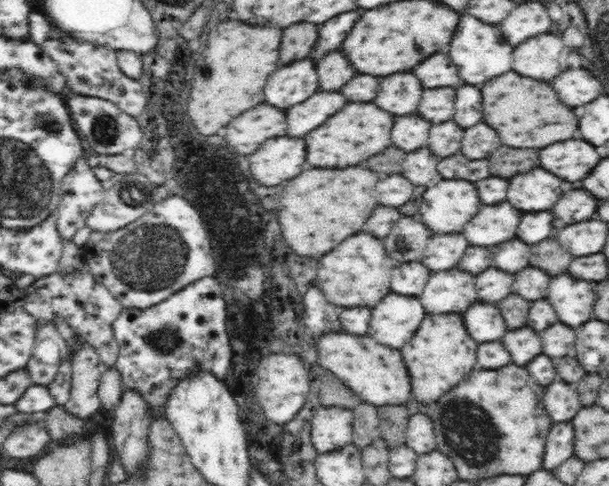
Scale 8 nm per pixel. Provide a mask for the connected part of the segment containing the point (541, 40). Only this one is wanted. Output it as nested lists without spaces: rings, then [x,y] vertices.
[[[541,34],[513,50],[513,70],[535,80],[551,80],[569,68],[569,52],[561,38]]]

